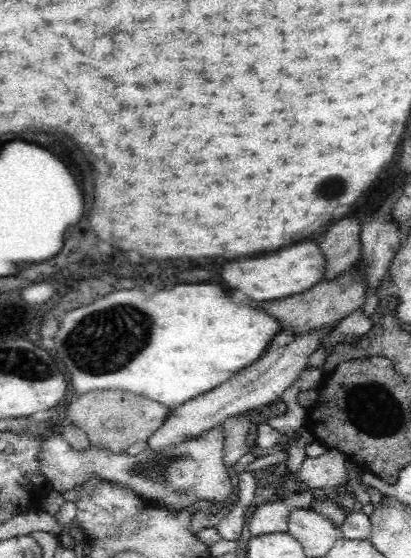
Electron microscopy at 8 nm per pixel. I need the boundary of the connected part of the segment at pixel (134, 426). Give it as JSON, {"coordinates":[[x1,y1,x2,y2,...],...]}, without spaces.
{"coordinates":[[93,390,66,406,63,422,83,432,97,450,119,452,137,442,146,442,166,419,168,410,166,406,142,396,118,390]]}

